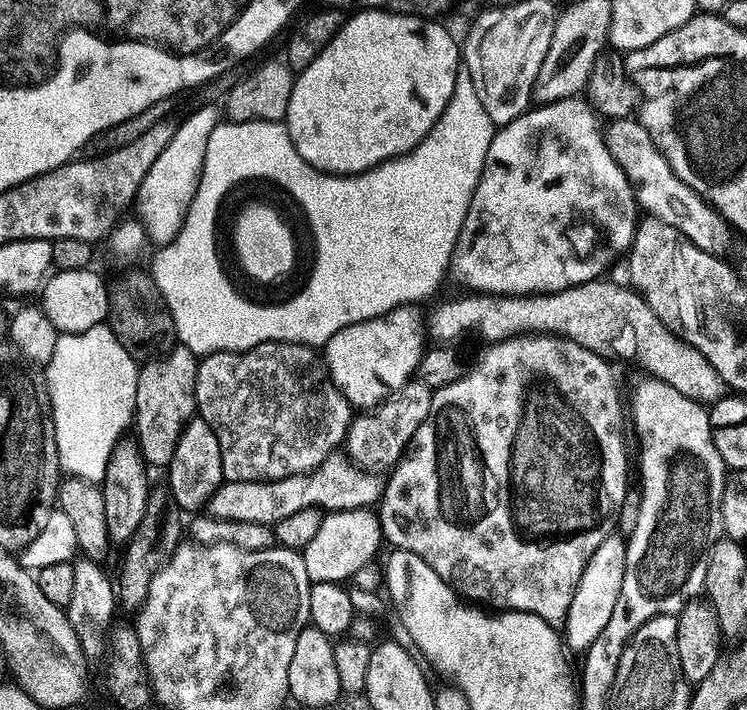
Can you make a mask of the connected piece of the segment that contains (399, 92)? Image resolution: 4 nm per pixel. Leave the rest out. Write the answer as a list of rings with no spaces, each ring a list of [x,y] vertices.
[[[360,10],[352,15],[345,19],[336,37],[320,51],[318,58],[314,58],[314,62],[310,62],[310,66],[306,66],[306,70],[302,70],[296,76],[294,90],[290,90],[290,106],[283,118],[298,154],[302,154],[302,158],[306,158],[306,162],[319,172],[330,172],[333,176],[355,176],[361,172],[369,172],[387,160],[403,156],[410,149],[417,148],[422,138],[426,138],[426,134],[446,110],[454,94],[456,75],[462,71],[461,45],[442,25],[436,24],[440,22],[435,19],[425,18],[419,14],[405,14],[399,10]]]

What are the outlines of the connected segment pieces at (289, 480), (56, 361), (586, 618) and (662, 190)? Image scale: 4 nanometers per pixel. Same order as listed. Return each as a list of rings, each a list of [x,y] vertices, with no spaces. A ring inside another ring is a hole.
[[[343,451],[327,456],[312,472],[297,476],[283,476],[277,480],[225,479],[208,501],[207,511],[217,520],[258,522],[274,526],[289,514],[303,508],[317,507],[328,512],[354,508],[372,508],[379,505],[384,494],[385,477],[357,466]]]
[[[104,322],[81,333],[66,332],[57,335],[54,354],[46,365],[46,387],[48,401],[52,404],[54,438],[61,473],[78,480],[86,480],[89,484],[99,485],[103,481],[106,462],[110,462],[114,446],[134,420],[138,364],[132,360],[135,360],[133,353],[122,346],[122,342]]]
[[[609,534],[604,539],[602,546],[594,550],[590,562],[586,562],[586,570],[582,570],[582,578],[578,582],[564,623],[564,640],[571,651],[572,649],[578,652],[587,651],[587,648],[593,644],[594,638],[602,632],[611,615],[614,614],[614,602],[618,602],[618,594],[622,590],[628,549],[625,537],[616,535]]]
[[[639,119],[612,120],[609,125],[604,132],[604,141],[614,162],[622,166],[626,178],[632,184],[637,205],[643,211],[645,208],[649,212],[645,212],[649,217],[674,226],[684,235],[685,240],[698,246],[698,250],[711,256],[721,257],[728,244],[728,232],[730,233],[730,226],[724,217],[694,189],[686,186],[686,182],[682,182],[682,178],[674,174],[674,170],[670,170],[666,158],[660,153],[658,146],[654,146],[650,134],[646,134]]]

